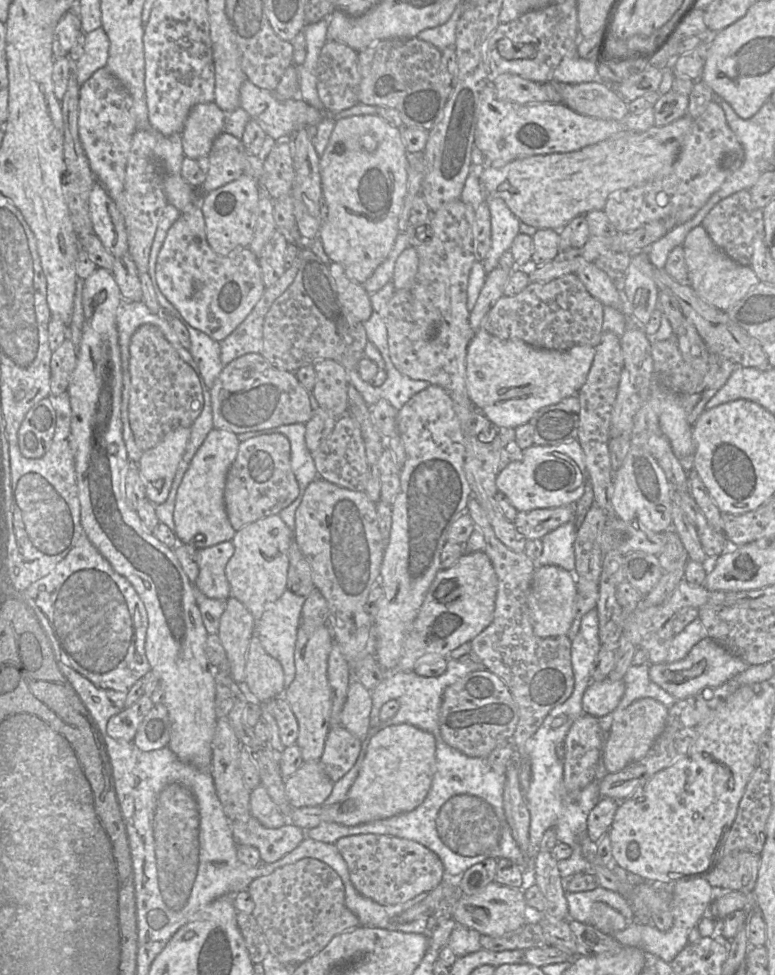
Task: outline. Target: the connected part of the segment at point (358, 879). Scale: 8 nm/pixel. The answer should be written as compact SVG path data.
M361 834L340 838L334 844L345 860L354 888L364 897L384 906L405 903L421 893L430 893L446 878L440 858L422 844L398 837Z

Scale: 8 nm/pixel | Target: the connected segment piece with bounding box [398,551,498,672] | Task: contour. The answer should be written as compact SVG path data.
M484 551L465 552L452 567L440 569L407 632L398 669L404 672L413 671L416 661L426 654L437 654L447 659L453 650L464 643L470 643L493 620L497 584L493 565Z

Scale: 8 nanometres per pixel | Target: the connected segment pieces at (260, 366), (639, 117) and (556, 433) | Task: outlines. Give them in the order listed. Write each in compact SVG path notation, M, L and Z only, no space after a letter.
M259 353L243 355L224 365L210 394L214 428L235 434L305 424L313 414L310 393L299 383L295 373L277 369Z
M488 84L484 88L480 98L475 146L486 157L486 166L498 168L513 160L530 156L578 151L621 133L644 132L653 126L655 126L653 107L649 107L639 113L630 113L622 120L599 119L577 113L563 103L520 105L514 102L504 101L498 98L495 87Z
M577 395L566 397L557 404L538 410L529 421L534 430L534 444L554 446L575 440L578 434L579 410L580 404Z

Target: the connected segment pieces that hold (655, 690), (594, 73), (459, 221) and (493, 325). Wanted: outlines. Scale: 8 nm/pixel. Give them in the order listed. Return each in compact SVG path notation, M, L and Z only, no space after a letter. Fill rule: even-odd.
M631 665L624 678L625 690L616 708L605 716L599 717L598 724L602 731L603 745L611 730L614 720L633 702L642 698L655 699L670 708L676 701L675 697L663 690L649 677L649 665Z
M578 30L575 45L562 59L554 72L554 81L568 84L580 84L598 79L598 62L602 62L600 56L596 61L583 59L578 55L577 46L585 37Z
M457 199L431 214L431 241L414 247L419 259L416 278L411 287L395 291L388 301L389 356L401 374L413 380L427 381L448 392L464 438L463 470L472 497L485 512L496 537L510 550L521 553L527 539L505 518L495 500L500 437L496 436L492 442L482 442L478 438L491 424L496 425L470 400L465 386L467 347L475 334L469 324L470 311L467 309L468 279L476 261L473 252L475 209Z
M576 273L565 274L548 283L530 282L515 296L502 296L488 313L483 329L501 339L519 339L536 348L566 350L576 345L595 347L601 338L604 305L585 288Z

